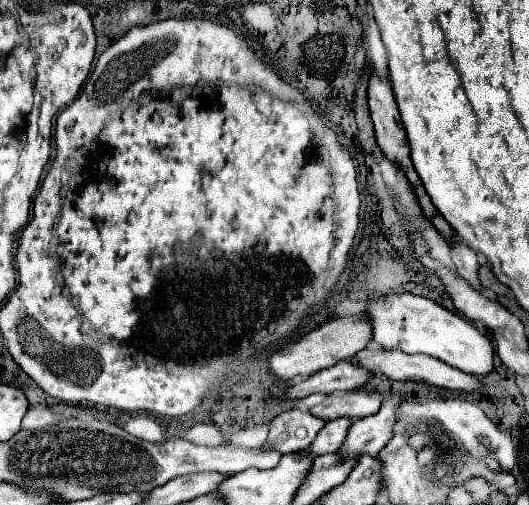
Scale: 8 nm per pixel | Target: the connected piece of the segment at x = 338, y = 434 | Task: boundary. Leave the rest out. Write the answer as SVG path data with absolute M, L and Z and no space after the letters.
M334 419L334 423L326 423L318 431L318 435L310 443L310 447L306 447L302 451L306 455L310 455L310 459L320 457L320 455L326 455L326 453L336 453L342 447L342 443L344 443L346 431L348 431L350 425L352 425L350 419Z

